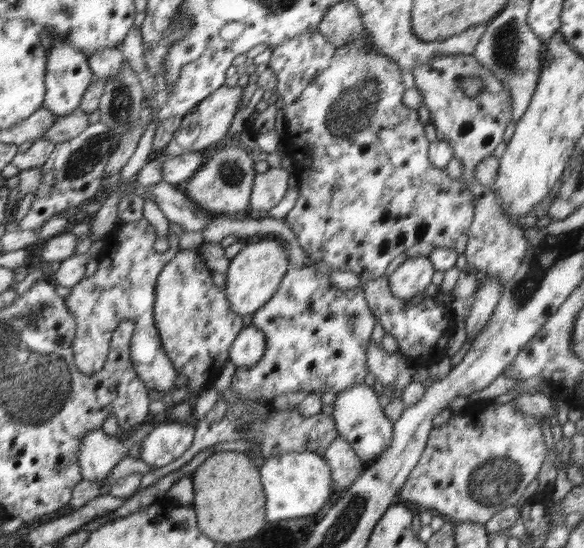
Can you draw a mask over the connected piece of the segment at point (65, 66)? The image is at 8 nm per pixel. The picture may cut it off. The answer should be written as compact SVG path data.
M45 28L49 36L52 36L52 47L49 53L49 61L47 61L47 77L45 77L45 85L47 85L47 93L45 93L45 103L42 107L55 113L58 118L63 115L73 113L73 110L79 108L83 94L87 91L89 83L91 83L91 70L87 67L87 59L83 55L83 51L73 48L69 41L60 38L60 35L53 32L51 28Z

